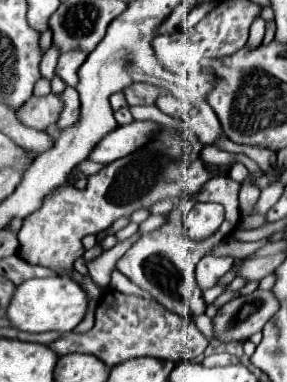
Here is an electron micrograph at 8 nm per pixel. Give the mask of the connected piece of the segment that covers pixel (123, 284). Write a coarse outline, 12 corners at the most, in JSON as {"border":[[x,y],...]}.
{"border":[[114,268],[110,278],[110,288],[126,294],[140,294],[142,292],[136,284],[132,284],[122,272]]}

